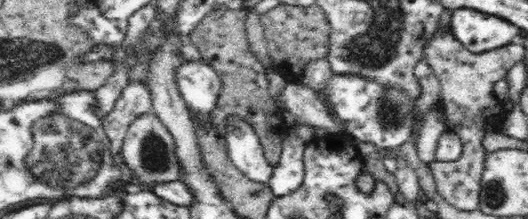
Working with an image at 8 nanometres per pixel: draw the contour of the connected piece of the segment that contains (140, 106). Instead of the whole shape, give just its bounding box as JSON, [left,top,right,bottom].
[102,80,153,158]

